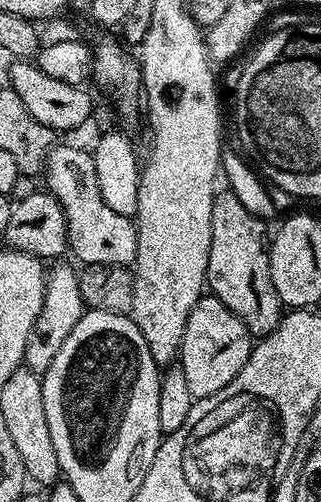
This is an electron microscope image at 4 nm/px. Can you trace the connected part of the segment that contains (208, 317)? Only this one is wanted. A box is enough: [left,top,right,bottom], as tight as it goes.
[178,295,253,398]

